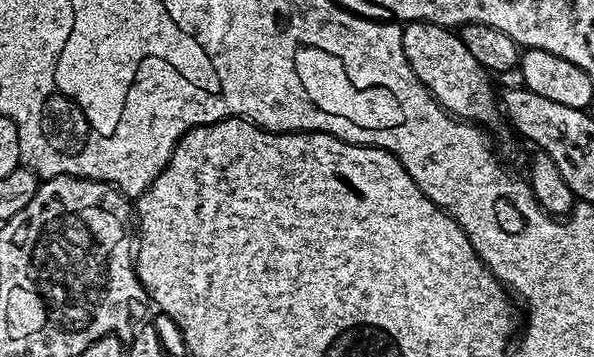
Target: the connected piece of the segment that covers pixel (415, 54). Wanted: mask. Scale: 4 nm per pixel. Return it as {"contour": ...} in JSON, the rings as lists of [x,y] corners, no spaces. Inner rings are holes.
{"contour":[[[412,21],[404,27],[402,49],[410,69],[422,81],[422,85],[440,103],[449,115],[469,123],[501,122],[502,107],[498,102],[498,91],[492,88],[493,76],[470,54],[470,49],[462,45],[455,30],[439,27],[433,23]]]}

